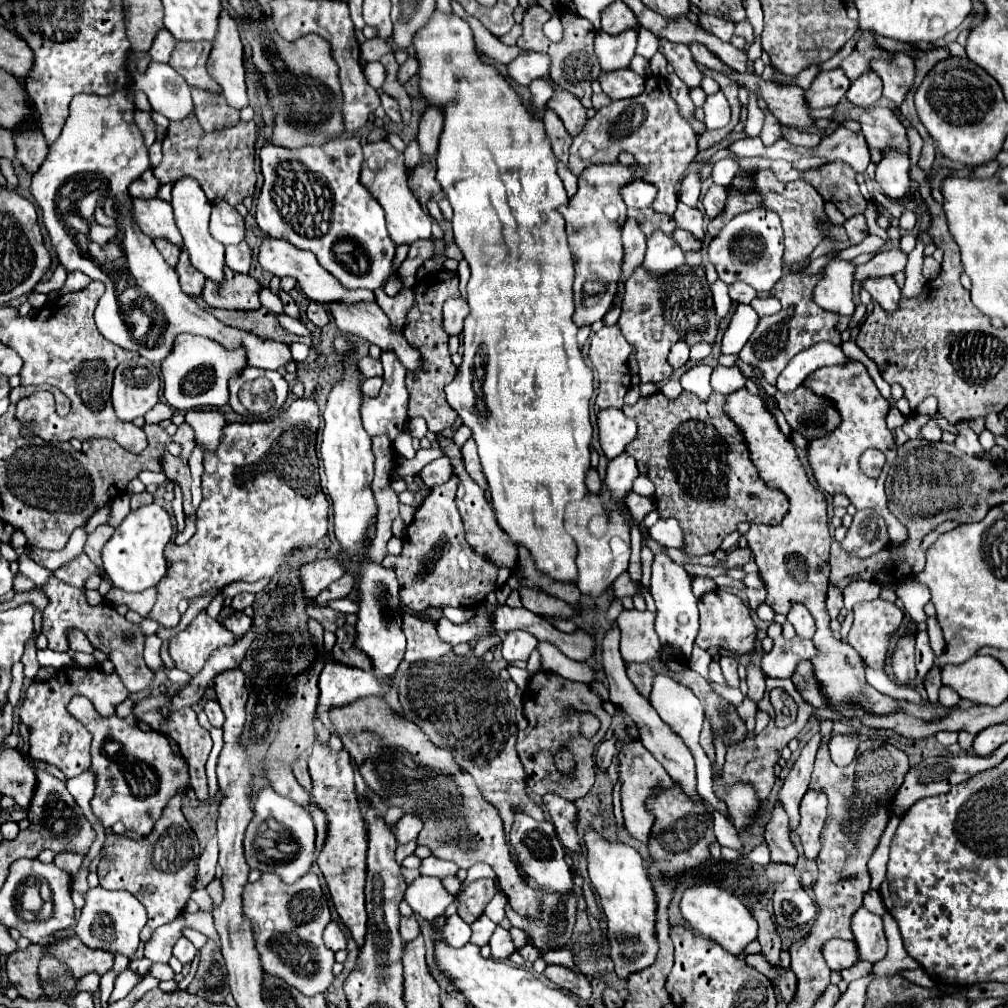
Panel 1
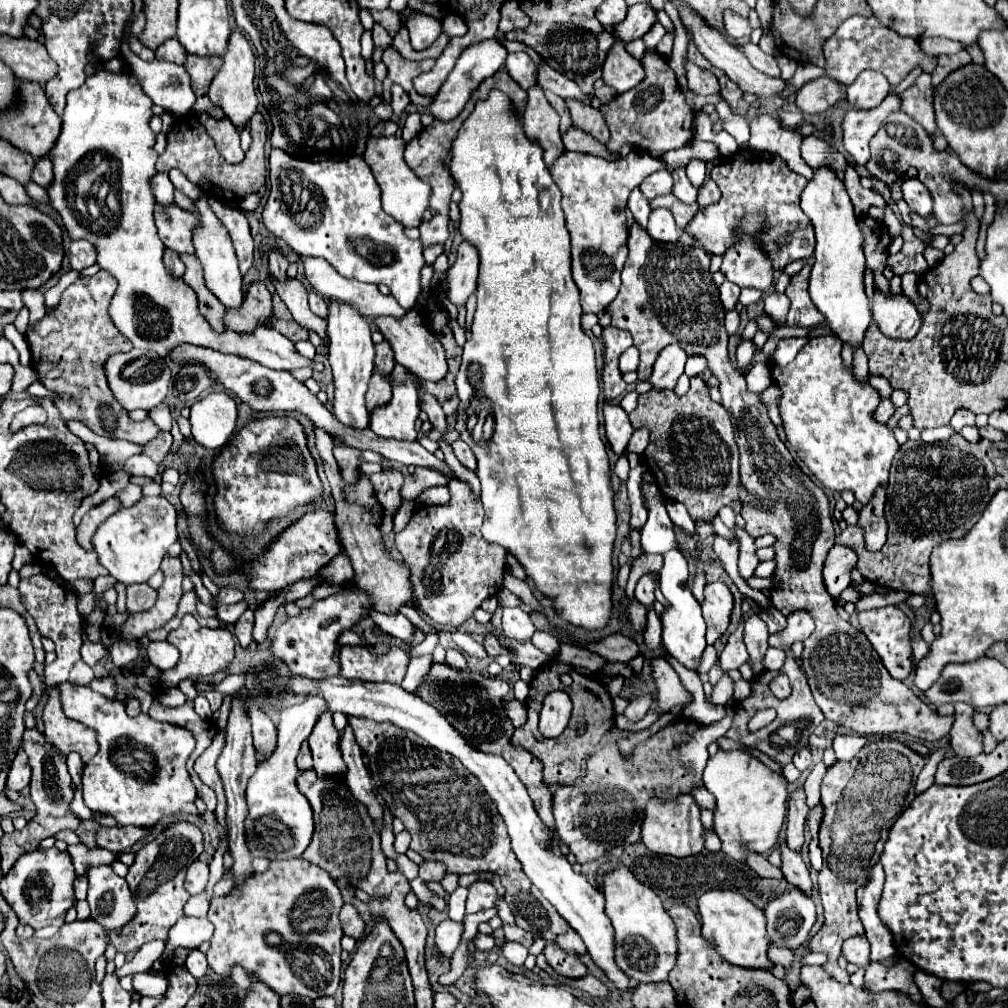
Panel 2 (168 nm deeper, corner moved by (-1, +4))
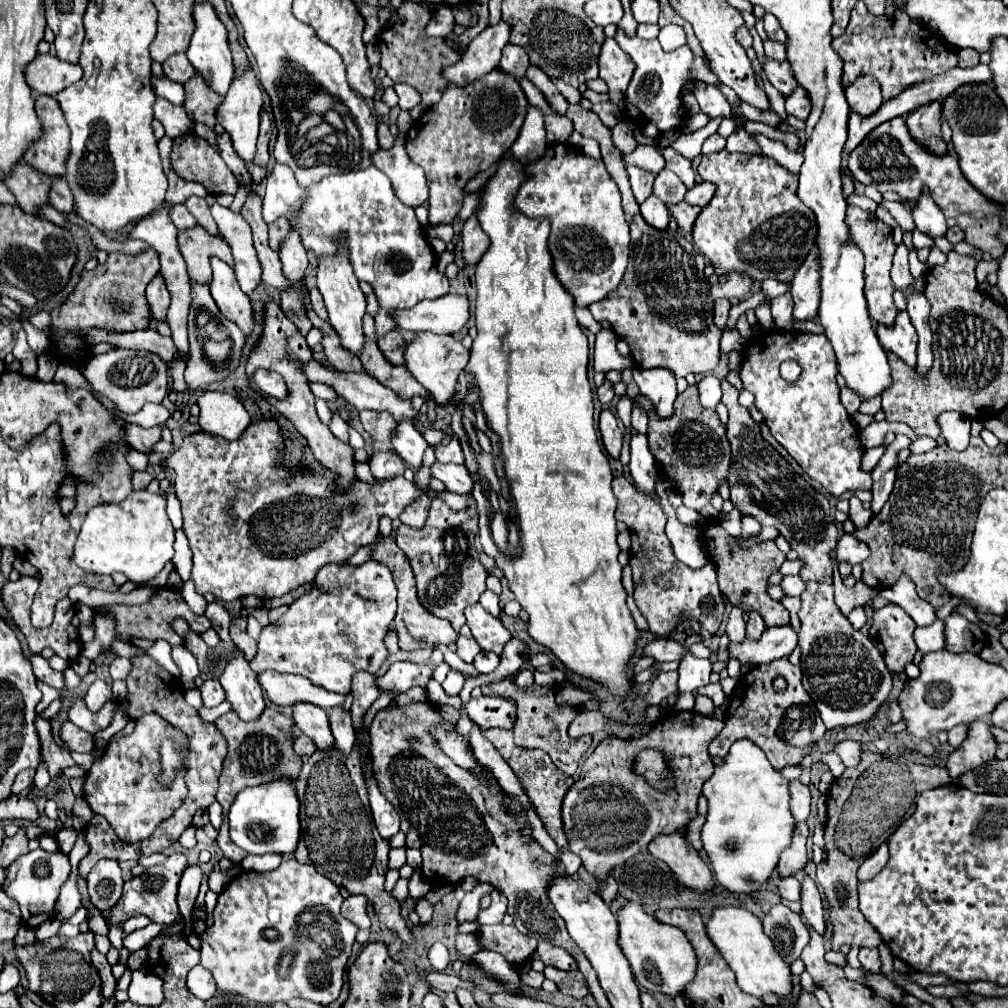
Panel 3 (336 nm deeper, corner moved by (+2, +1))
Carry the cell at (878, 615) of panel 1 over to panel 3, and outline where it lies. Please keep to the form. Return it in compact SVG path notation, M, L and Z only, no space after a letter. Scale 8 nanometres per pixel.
M896 604L874 610L870 622L870 638L880 650L890 674L902 674L904 666L912 662L916 644L912 638L916 624Z

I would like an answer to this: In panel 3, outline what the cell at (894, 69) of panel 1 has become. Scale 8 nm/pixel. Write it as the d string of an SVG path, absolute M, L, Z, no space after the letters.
M938 100L932 104L924 104L906 116L912 138L934 154L946 154L946 142L940 136L940 118L942 106Z

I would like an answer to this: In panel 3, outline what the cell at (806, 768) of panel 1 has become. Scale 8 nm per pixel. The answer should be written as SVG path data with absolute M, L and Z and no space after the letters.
M798 824L796 832L792 836L792 844L780 854L780 862L778 862L778 874L780 876L790 876L796 870L802 870L806 866L806 862L808 862L806 838L808 838L806 824Z

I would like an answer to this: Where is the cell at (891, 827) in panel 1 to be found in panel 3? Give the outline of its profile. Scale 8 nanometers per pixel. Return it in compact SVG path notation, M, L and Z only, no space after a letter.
M958 724L952 730L948 730L948 744L952 748L958 748L966 738L966 724Z

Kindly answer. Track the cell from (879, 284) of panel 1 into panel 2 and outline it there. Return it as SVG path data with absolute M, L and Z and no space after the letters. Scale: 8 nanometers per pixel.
M873 295L873 321L879 331L891 339L913 339L921 327L921 315L907 297Z

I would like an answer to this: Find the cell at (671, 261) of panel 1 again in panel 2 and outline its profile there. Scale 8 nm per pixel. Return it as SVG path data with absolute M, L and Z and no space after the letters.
M665 207L651 211L647 231L651 233L651 237L655 237L655 241L671 241L671 243L679 241L679 229L675 225L675 219L671 211Z

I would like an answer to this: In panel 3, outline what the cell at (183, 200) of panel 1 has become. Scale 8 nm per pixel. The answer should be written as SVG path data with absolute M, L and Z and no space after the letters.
M212 256L210 264L212 264L212 282L210 282L212 298L216 300L220 312L228 320L236 322L244 334L248 334L252 330L252 306L248 296L240 290L234 270L216 256Z

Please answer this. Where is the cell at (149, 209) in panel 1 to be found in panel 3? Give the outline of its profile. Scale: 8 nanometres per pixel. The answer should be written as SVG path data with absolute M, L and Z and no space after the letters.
M202 226L190 228L188 232L178 232L178 248L186 260L188 274L196 282L208 284L212 280L210 256L218 256L232 266L230 246L222 240L222 236L212 236Z

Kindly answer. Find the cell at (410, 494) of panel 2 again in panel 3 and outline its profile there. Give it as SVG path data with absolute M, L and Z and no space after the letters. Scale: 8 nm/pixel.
M262 420L250 424L238 440L224 440L220 436L208 436L206 432L190 434L180 448L164 458L162 468L172 470L176 476L174 490L182 504L184 532L194 554L192 582L196 584L198 594L208 592L226 602L248 594L258 598L284 596L298 586L310 584L324 564L346 562L360 546L374 542L378 534L378 518L382 514L398 518L412 500L424 494L416 482L410 482L404 476L384 482L378 480L376 486L356 482L346 494L342 494L336 490L334 482L314 474L292 478L280 460L280 450L282 438L278 424L274 420Z

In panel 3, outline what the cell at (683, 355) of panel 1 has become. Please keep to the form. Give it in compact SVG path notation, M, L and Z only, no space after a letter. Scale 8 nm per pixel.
M634 368L634 382L638 384L640 392L652 400L656 412L662 418L672 414L672 404L678 392L676 392L676 376L672 376L668 368L652 368L652 370Z

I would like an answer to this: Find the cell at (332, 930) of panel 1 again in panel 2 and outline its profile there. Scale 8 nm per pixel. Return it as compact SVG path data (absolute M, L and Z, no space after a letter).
M345 903L343 909L341 909L339 919L343 921L345 935L349 935L349 937L353 937L353 939L361 939L361 937L365 935L365 931L367 931L367 923L365 923L365 919L357 913L357 909L355 909L353 905Z

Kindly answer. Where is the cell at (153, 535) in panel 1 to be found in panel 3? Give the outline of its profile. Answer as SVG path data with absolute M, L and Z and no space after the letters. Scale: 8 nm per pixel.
M146 490L132 492L120 504L100 504L86 514L74 546L74 562L92 574L122 572L134 584L150 582L174 556L174 528L166 516L166 498Z

